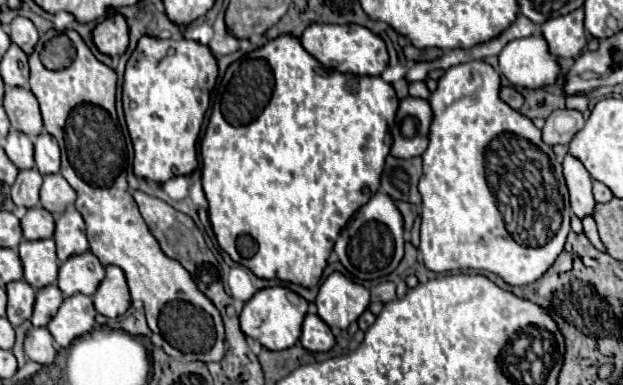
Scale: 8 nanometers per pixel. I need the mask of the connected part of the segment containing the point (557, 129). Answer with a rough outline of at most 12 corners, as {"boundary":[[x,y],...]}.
{"boundary":[[554,110],[542,128],[548,146],[568,146],[584,126],[578,110]]}

